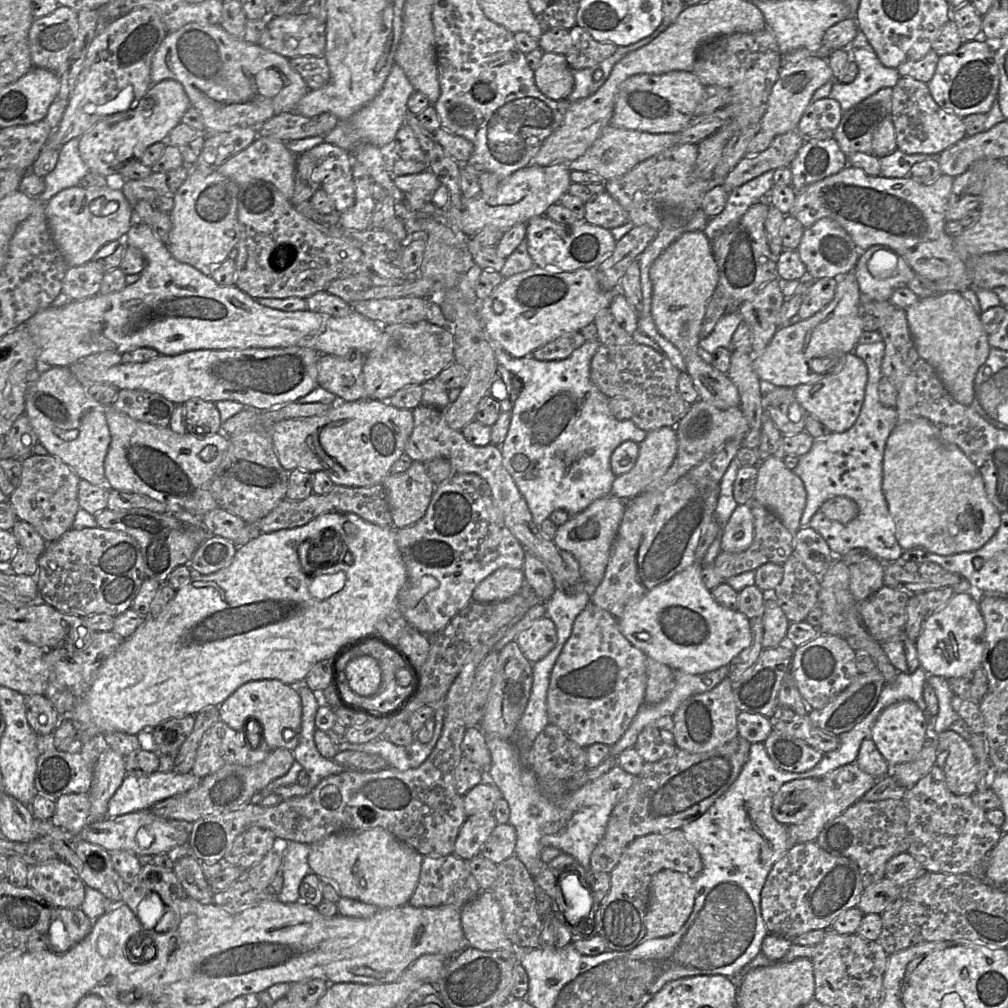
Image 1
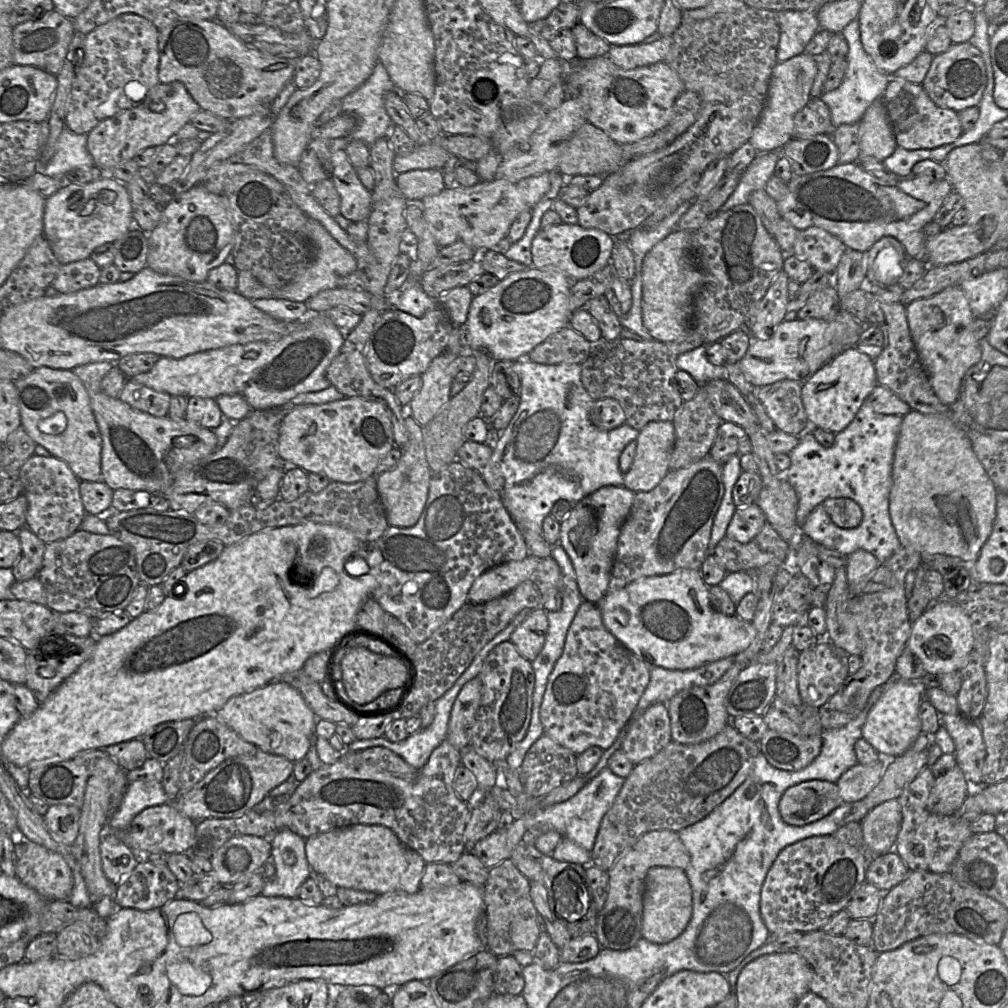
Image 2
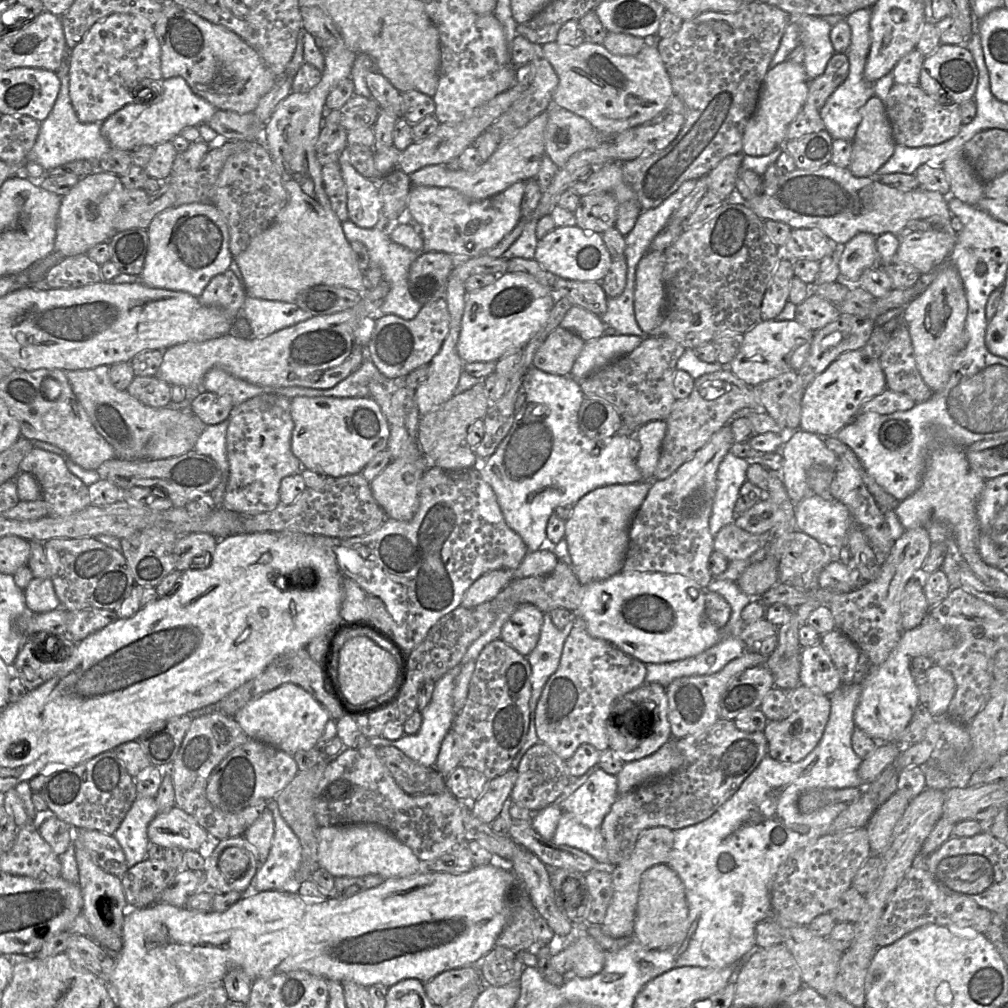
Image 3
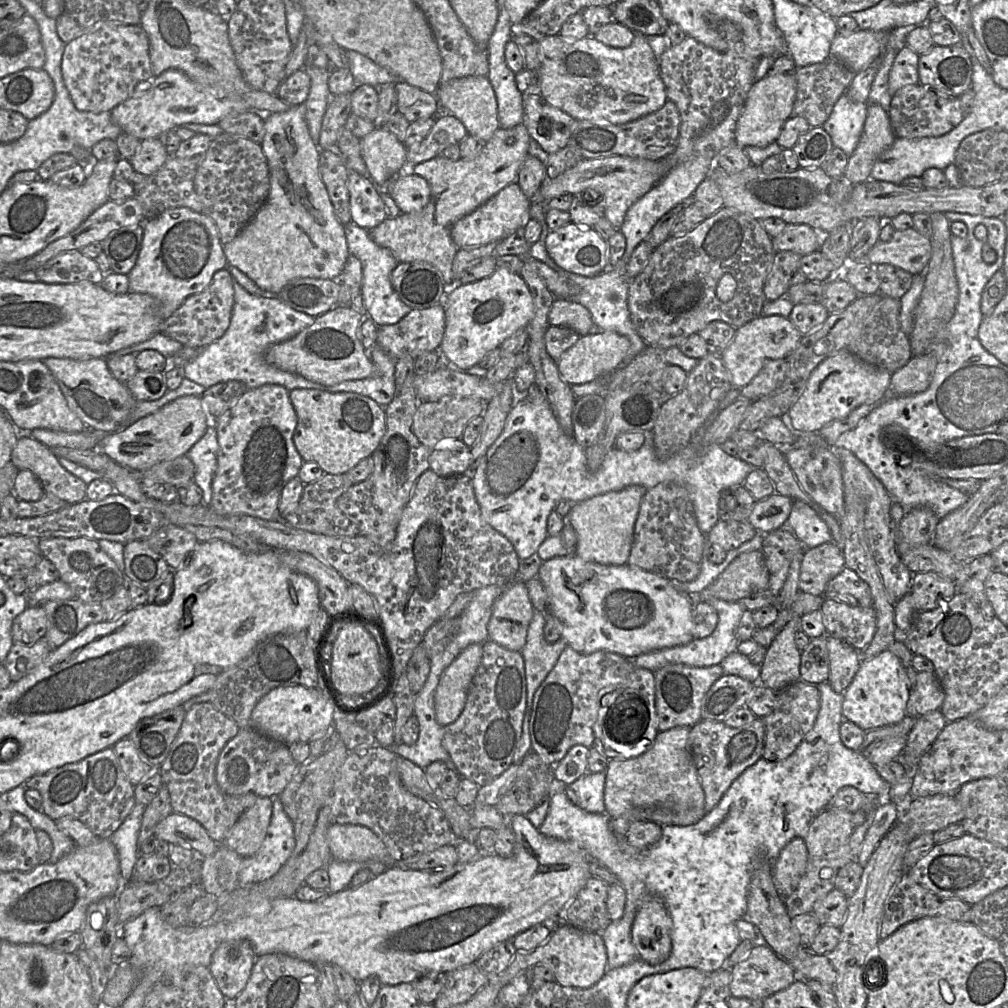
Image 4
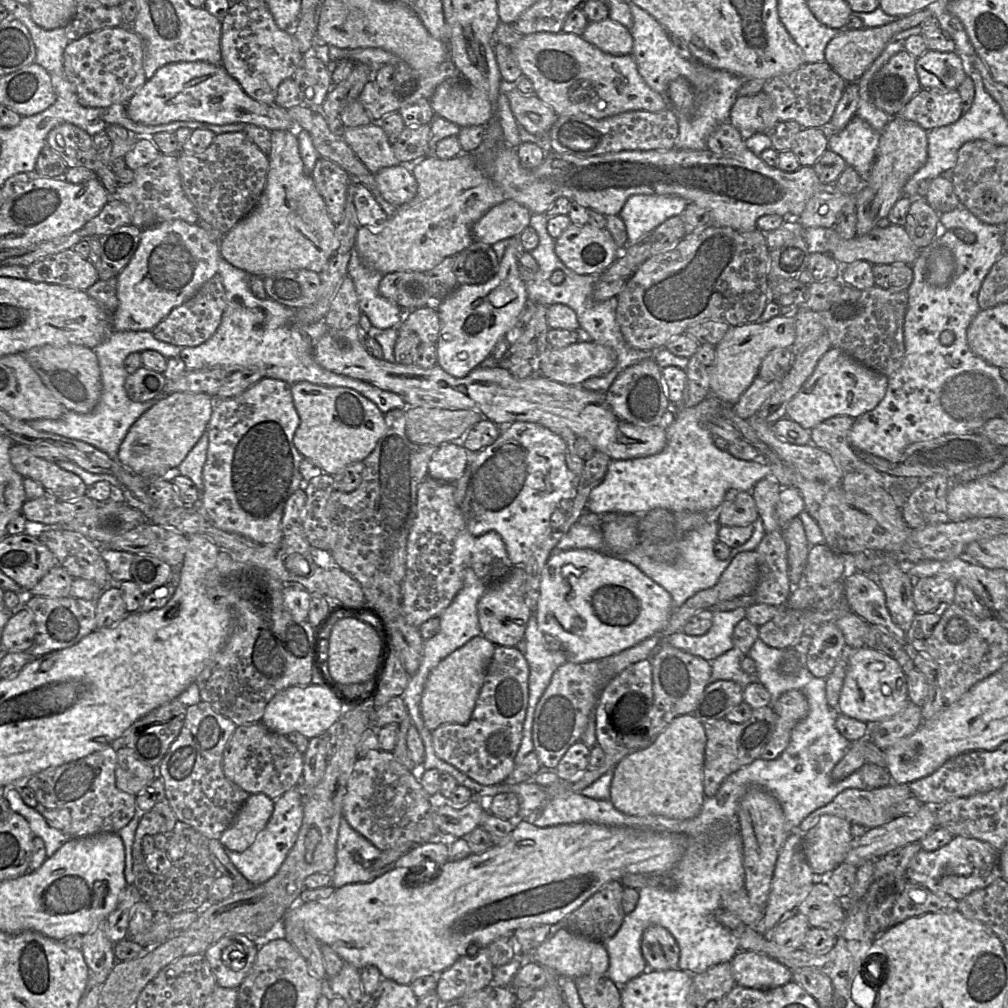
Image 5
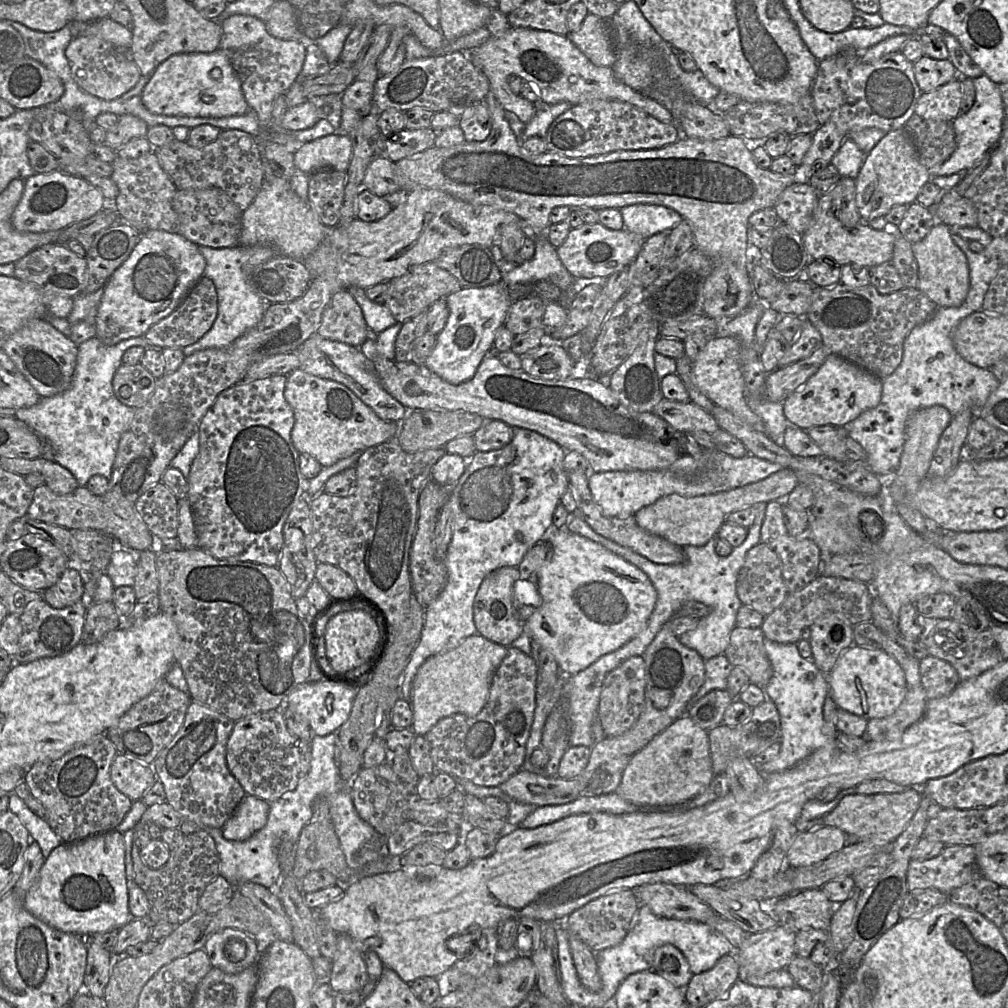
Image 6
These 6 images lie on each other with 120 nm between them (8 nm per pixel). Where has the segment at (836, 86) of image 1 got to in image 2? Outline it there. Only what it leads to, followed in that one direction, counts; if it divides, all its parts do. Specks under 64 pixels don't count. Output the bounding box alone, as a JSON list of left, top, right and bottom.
[820,19,891,127]

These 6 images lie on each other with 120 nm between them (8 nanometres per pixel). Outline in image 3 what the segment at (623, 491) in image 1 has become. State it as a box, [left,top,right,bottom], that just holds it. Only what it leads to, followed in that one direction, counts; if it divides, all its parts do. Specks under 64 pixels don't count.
[636,420,667,482]

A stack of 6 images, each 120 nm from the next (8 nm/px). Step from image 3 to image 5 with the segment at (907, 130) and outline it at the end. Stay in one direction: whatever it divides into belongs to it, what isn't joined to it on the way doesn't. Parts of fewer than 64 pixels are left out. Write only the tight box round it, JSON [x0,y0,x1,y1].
[897,89,962,131]

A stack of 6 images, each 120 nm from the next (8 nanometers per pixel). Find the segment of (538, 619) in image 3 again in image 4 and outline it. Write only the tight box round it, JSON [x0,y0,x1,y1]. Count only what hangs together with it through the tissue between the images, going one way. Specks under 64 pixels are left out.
[487,581,534,652]

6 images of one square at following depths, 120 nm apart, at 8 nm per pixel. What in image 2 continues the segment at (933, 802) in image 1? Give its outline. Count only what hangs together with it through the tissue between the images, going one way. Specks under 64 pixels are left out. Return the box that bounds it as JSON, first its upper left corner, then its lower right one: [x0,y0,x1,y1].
[894,766,973,873]

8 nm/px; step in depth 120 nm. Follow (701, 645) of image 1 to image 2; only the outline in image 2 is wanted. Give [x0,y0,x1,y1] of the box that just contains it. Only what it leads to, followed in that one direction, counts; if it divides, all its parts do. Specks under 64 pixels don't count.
[598,569,756,670]

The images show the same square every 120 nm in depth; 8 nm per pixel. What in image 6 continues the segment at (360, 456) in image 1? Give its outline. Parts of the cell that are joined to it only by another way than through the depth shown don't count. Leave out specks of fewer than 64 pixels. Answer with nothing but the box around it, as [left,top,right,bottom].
[284,369,398,467]

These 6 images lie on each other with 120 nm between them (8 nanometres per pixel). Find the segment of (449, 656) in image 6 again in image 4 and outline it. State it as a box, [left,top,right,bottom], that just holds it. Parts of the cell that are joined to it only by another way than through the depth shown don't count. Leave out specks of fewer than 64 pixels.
[434,644,482,726]

